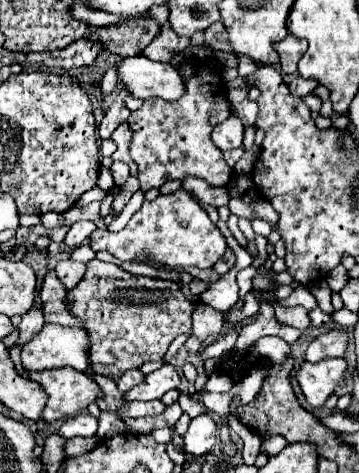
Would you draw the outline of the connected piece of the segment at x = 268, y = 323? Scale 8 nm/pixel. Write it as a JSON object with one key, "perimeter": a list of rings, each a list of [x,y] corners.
{"perimeter":[[[252,288],[251,292],[257,294],[259,312],[257,312],[257,318],[240,331],[233,352],[245,354],[256,340],[264,336],[278,336],[279,338],[283,338],[285,342],[289,342],[289,344],[297,342],[299,336],[301,336],[301,332],[297,328],[291,328],[291,326],[277,322],[273,306],[261,296],[261,290]]]}

